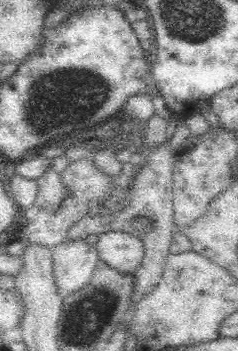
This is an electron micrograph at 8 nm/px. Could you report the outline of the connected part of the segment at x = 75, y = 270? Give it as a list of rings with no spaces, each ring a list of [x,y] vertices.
[[[80,238],[53,247],[52,269],[59,292],[65,296],[88,285],[99,262],[98,250]]]

